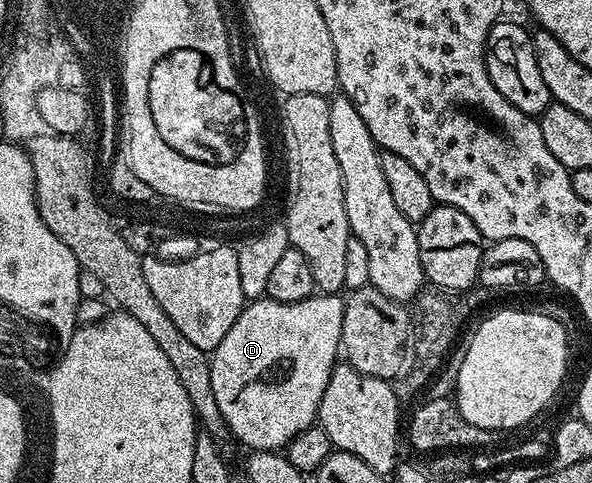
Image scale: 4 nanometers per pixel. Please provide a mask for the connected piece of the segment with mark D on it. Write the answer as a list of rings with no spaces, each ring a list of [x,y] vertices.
[[[313,293],[308,299],[294,301],[293,303],[274,301],[267,297],[261,297],[251,300],[245,306],[244,311],[238,317],[238,321],[234,321],[234,325],[230,325],[230,333],[226,333],[226,337],[222,337],[222,341],[218,341],[218,345],[210,352],[212,361],[210,365],[210,381],[214,385],[214,401],[218,401],[218,409],[222,409],[224,425],[230,432],[230,435],[233,435],[238,442],[245,443],[248,446],[246,448],[252,451],[279,452],[281,449],[287,448],[288,442],[294,437],[298,437],[298,433],[302,433],[307,427],[311,427],[317,422],[320,414],[322,393],[326,393],[326,385],[330,381],[330,373],[336,368],[338,356],[342,351],[340,338],[342,337],[343,316],[344,299],[339,294]]]

